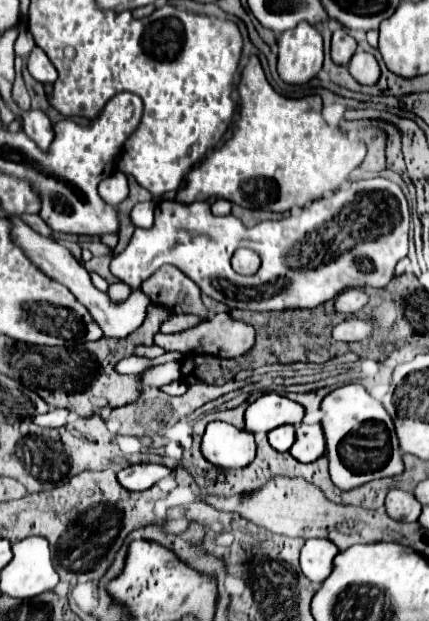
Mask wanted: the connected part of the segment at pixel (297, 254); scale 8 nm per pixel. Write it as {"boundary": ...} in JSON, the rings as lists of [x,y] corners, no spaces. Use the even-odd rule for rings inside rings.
{"boundary":[[[362,179],[348,185],[341,185],[336,191],[328,192],[308,206],[294,209],[288,217],[267,220],[246,227],[234,215],[214,217],[208,203],[178,203],[160,201],[156,205],[156,221],[150,229],[136,229],[128,247],[116,255],[110,263],[110,271],[132,289],[138,289],[156,269],[162,265],[174,265],[186,273],[202,293],[226,303],[230,309],[250,309],[250,311],[282,311],[282,309],[314,309],[324,301],[336,297],[340,291],[350,287],[384,287],[394,277],[396,263],[408,255],[408,229],[410,213],[408,201],[400,189],[390,179]],[[248,247],[254,249],[262,265],[254,275],[238,275],[230,267],[230,257],[234,249]]]}

